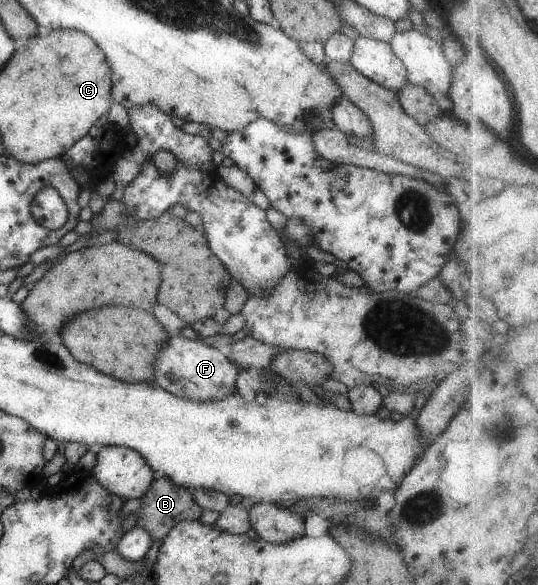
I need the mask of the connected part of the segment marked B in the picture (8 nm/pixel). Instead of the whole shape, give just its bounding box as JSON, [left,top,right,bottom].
[136,476,201,542]

